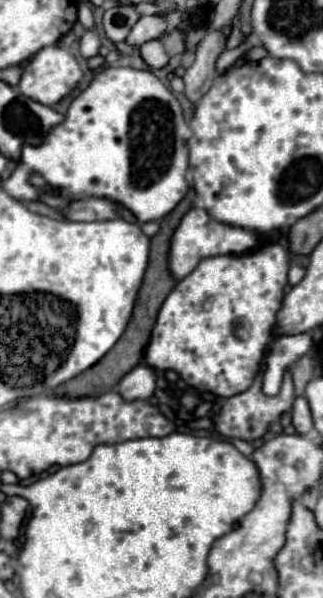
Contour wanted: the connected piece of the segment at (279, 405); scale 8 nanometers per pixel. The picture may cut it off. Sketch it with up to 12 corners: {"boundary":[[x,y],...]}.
{"boundary":[[261,372],[253,386],[211,414],[229,440],[253,442],[289,412],[291,372],[281,392],[265,396]]}

